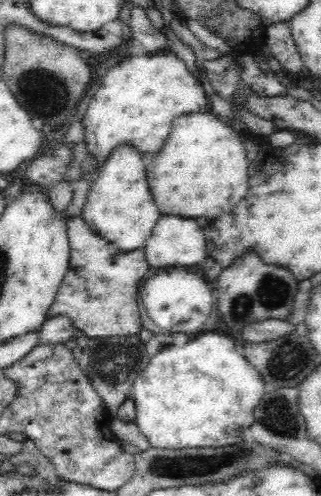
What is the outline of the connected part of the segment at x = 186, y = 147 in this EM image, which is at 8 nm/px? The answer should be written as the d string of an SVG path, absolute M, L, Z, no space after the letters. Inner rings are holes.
M211 112L179 116L172 123L165 146L157 154L143 156L142 159L151 199L162 216L178 216L196 221L213 221L223 216L233 216L237 208L244 204L251 189L248 174L250 162L241 137L228 122Z

